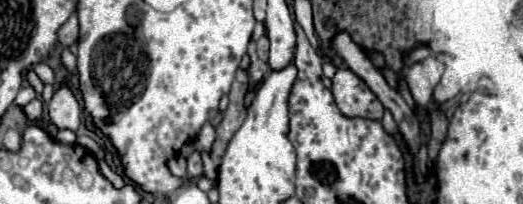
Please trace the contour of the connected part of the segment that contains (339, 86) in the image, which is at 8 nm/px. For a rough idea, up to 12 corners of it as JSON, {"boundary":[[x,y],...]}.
{"boundary":[[346,66],[332,94],[346,118],[382,120],[376,94]]}

